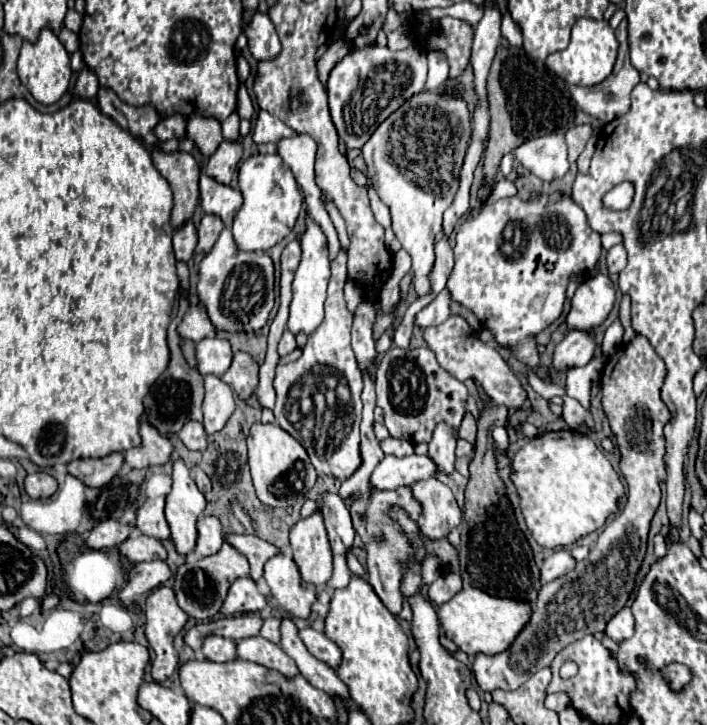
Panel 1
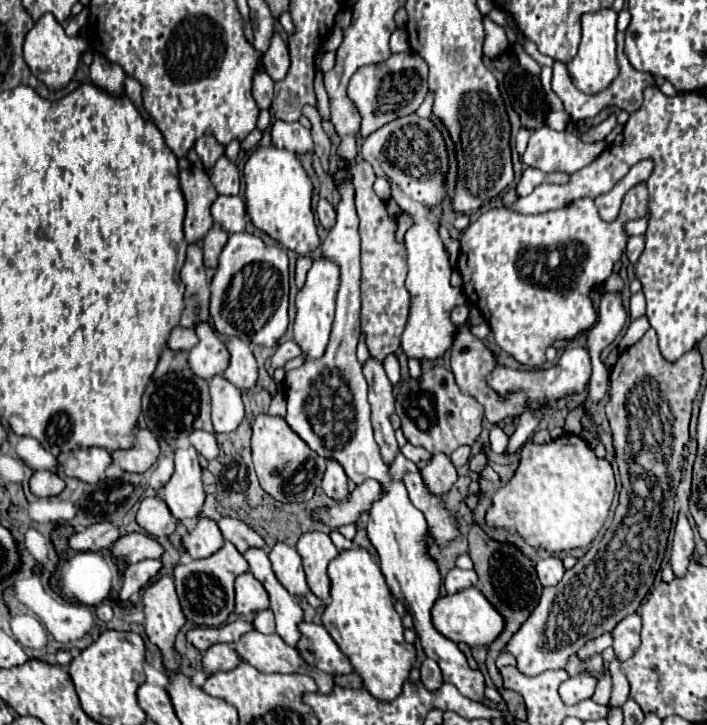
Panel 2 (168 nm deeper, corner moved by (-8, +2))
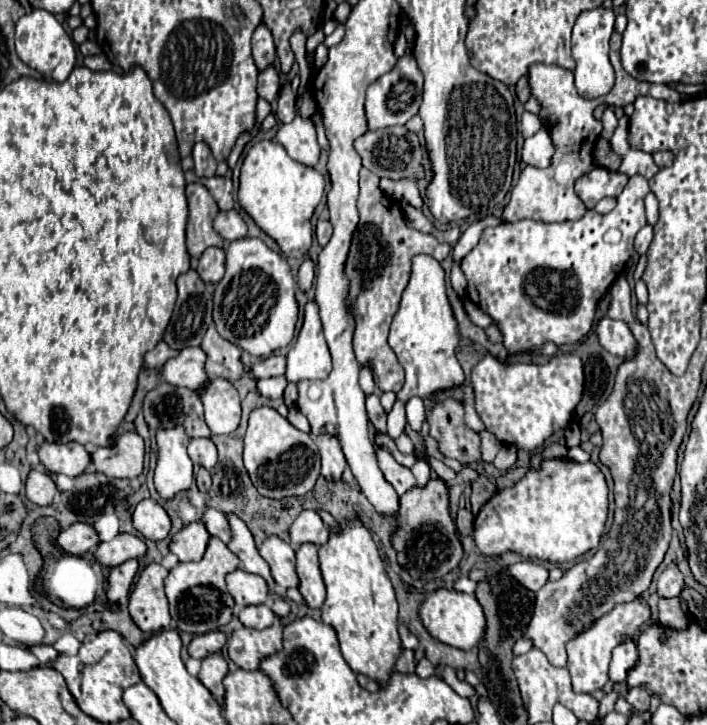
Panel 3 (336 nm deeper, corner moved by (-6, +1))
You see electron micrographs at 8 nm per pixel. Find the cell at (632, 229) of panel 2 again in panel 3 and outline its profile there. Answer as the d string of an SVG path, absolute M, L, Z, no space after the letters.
M652 192L646 196L646 216L648 216L650 224L656 224L656 220L658 220L658 200Z

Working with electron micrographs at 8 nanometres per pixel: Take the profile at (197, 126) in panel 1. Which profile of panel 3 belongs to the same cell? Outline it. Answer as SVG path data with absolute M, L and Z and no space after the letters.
M198 142L194 146L192 156L194 156L194 172L196 172L198 178L202 178L202 176L210 178L210 176L216 174L216 160L214 160L210 148L206 148L206 144Z

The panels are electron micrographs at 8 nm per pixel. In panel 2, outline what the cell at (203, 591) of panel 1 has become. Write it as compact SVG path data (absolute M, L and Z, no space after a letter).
M228 541L220 551L216 551L206 559L196 559L190 561L188 565L182 563L176 565L174 569L176 593L186 619L204 627L222 625L228 619L228 615L234 611L234 579L246 571L248 571L248 563L244 555L240 555L236 547Z

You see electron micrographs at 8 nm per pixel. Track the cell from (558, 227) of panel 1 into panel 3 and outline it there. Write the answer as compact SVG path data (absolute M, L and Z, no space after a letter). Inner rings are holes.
M640 174L632 176L626 184L626 188L622 190L622 194L618 196L618 204L616 208L610 212L610 214L598 214L594 210L588 210L580 220L574 220L574 222L556 222L556 224L546 224L546 222L540 222L540 220L518 220L518 222L504 222L504 224L498 224L494 228L486 228L480 242L472 248L472 252L462 260L462 272L468 280L468 288L466 288L466 294L468 298L482 310L486 312L490 318L496 320L502 336L504 336L504 346L508 348L510 354L514 352L522 352L522 350L528 350L528 348L540 348L544 342L554 342L558 346L562 344L574 344L578 342L582 336L586 336L592 328L592 322L594 322L594 310L596 310L596 304L598 300L608 292L608 288L612 286L612 282L618 278L618 274L622 272L624 264L630 260L630 256L634 254L634 236L636 232L646 226L646 214L644 214L644 196L650 192L648 188L648 180ZM612 230L612 242L606 242L606 232Z

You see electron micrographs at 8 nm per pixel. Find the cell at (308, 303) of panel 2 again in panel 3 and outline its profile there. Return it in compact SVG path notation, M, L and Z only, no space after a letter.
M308 302L302 330L292 342L286 356L286 378L294 384L300 380L322 380L330 374L330 368L330 352L322 336L318 306L314 302Z

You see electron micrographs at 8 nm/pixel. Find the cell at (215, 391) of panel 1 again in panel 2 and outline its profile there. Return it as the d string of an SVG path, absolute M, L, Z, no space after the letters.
M222 375L212 377L210 381L212 395L212 423L214 433L230 433L244 419L244 403L238 387L228 383Z

